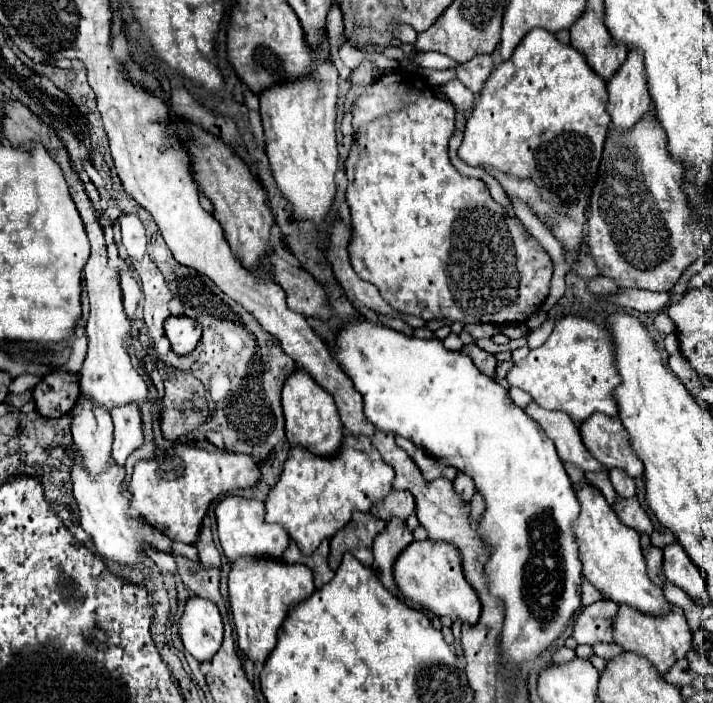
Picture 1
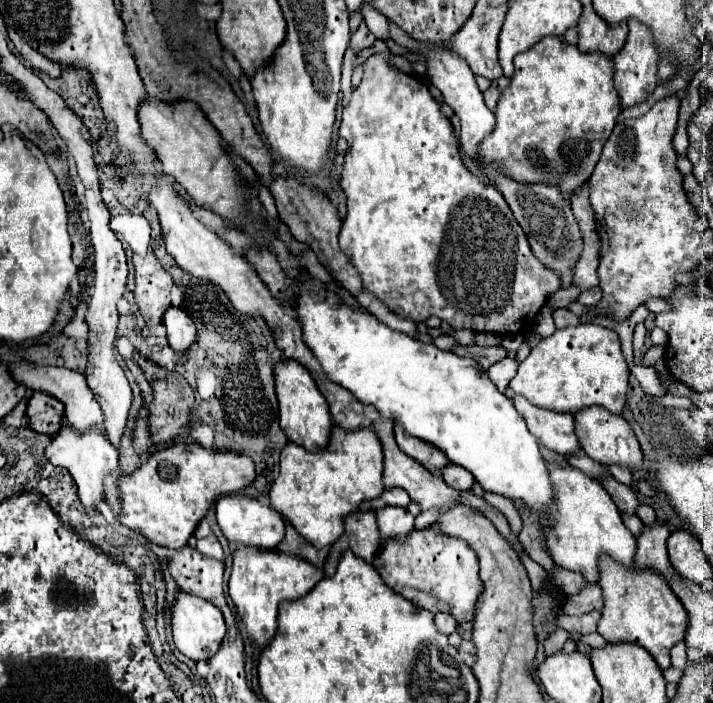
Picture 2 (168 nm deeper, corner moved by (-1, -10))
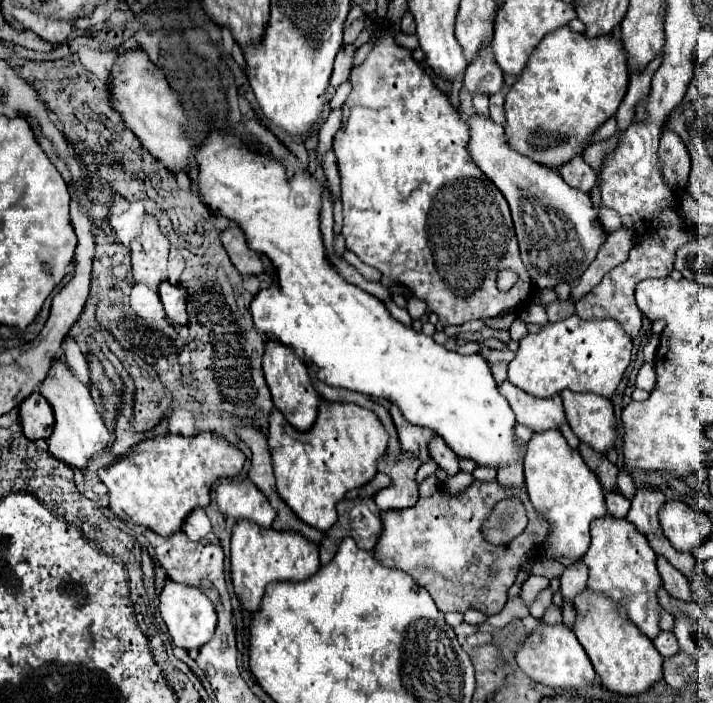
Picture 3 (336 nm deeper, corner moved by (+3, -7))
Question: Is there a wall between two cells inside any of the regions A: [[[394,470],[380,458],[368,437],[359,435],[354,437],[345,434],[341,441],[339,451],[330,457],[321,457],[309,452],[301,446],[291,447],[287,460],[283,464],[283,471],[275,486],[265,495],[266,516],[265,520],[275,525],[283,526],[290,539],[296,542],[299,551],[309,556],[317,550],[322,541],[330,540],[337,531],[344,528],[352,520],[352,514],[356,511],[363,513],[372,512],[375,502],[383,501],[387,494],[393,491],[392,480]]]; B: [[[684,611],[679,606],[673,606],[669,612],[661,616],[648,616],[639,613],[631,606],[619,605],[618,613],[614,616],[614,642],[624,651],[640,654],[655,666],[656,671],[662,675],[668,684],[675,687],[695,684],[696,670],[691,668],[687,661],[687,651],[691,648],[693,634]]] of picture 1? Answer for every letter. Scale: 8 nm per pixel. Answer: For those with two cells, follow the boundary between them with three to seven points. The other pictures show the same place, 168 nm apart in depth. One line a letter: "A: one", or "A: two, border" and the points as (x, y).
A: one
B: two, border (686, 657), (679, 658), (662, 675)

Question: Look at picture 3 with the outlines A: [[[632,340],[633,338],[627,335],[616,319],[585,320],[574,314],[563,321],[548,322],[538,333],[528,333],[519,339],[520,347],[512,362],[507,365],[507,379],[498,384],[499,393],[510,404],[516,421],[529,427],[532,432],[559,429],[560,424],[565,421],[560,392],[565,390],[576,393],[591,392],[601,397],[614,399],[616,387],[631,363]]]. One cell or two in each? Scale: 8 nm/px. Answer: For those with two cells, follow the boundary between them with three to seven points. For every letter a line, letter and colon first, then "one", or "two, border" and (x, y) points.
A: two, border (507, 377), (512, 383), (530, 394), (539, 397), (558, 395)

